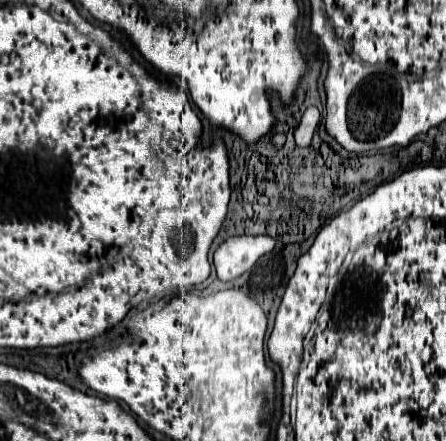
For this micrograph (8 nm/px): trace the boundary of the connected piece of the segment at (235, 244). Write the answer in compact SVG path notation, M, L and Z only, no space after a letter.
M262 235L228 237L214 253L214 267L220 281L232 281L254 267L254 263L274 249L276 241Z

